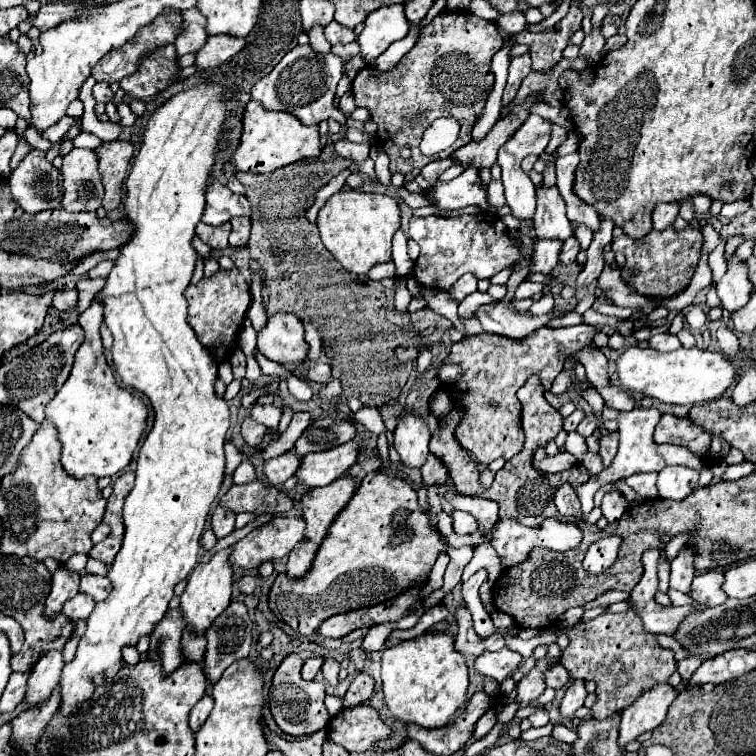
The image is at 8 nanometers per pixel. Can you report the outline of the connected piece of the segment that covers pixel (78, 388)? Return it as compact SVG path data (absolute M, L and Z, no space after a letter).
M99 293L93 297L91 307L79 315L79 325L85 331L85 341L75 355L69 379L47 403L45 417L57 427L61 441L61 465L69 475L77 479L87 475L111 477L129 465L145 429L147 407L139 397L117 385L111 367L105 361L101 343L103 307Z

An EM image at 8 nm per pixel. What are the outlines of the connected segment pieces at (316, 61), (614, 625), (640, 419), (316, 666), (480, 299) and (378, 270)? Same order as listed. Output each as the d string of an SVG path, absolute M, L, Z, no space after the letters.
M297 45L265 77L253 85L251 99L259 101L267 111L291 113L297 119L301 119L301 123L307 123L307 125L317 125L333 117L347 129L347 117L339 109L333 107L335 89L337 89L339 79L343 77L341 59L335 57L333 53L319 57L313 53L311 45Z
M633 611L603 613L581 623L567 635L571 643L563 651L563 667L569 675L575 675L575 679L591 679L597 683L597 703L591 707L593 719L609 719L625 711L625 707L649 687L667 683L677 669L673 651L659 647L655 635L641 627L641 621Z
M635 407L635 409L631 409L631 411L619 415L617 421L619 421L619 435L621 435L621 437L619 437L619 451L617 451L613 463L611 463L605 471L601 471L597 477L591 477L585 487L581 485L581 487L577 489L577 495L579 495L581 505L583 505L581 511L583 511L585 515L589 515L589 513L593 511L593 501L589 501L589 499L593 499L591 493L595 493L599 487L603 487L603 485L607 485L607 483L615 483L615 481L619 481L619 479L623 479L623 477L629 477L629 475L635 475L635 473L661 471L661 469L667 467L667 465L683 465L683 467L695 469L695 471L699 471L699 473L703 473L703 471L709 469L709 465L705 463L705 459L701 459L699 455L693 455L693 451L689 451L687 447L671 445L671 443L667 443L667 445L655 443L653 431L655 431L659 419L661 419L661 413L659 413L655 407L651 407L651 409Z
M309 657L309 659L305 659L305 663L303 663L303 677L305 679L315 679L317 671L321 669L321 665L323 665L321 657Z
M476 291L468 295L458 306L458 316L460 318L469 319L473 318L473 312L477 307L489 303L495 303L496 299L493 299L487 292L482 293Z
M393 261L383 263L383 265L377 265L377 267L373 267L373 269L367 273L369 279L377 279L377 281L381 281L381 279L385 279L385 277L395 277L395 275L397 275L397 269L395 269L395 263L393 263Z

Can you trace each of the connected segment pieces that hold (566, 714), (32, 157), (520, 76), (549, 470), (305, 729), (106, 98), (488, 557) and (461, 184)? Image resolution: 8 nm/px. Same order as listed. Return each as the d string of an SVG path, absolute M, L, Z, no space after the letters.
M573 681L571 687L565 691L565 697L563 697L561 705L559 705L559 715L561 715L563 719L567 719L567 721L573 719L575 711L583 707L585 697L587 697L587 691L585 691L583 681Z
M31 151L9 177L13 199L27 211L39 213L61 207L59 169L45 161L43 151Z
M529 51L523 53L523 55L519 55L519 57L511 57L509 79L507 79L507 87L505 87L505 93L503 93L503 105L509 103L509 101L515 97L521 81L523 81L529 73L531 73L531 55L529 55Z
M563 451L563 453L559 453L554 457L546 457L543 461L536 463L533 461L533 466L541 473L545 474L556 474L561 473L561 471L567 471L569 467L573 467L575 465L575 457L571 455L571 453L567 453L567 451Z
M287 655L277 667L269 689L269 709L273 713L277 727L293 737L305 737L323 729L331 719L323 701L325 701L325 685L321 681L305 681L301 677L301 657Z
M101 81L95 83L95 87L93 87L93 97L95 97L97 103L109 103L109 101L113 101L113 93L111 93L109 85L107 85L107 83L101 83Z
M483 543L483 545L475 547L473 559L469 561L469 565L467 565L465 571L463 571L463 581L469 579L469 577L471 577L473 573L477 573L479 569L487 569L491 583L495 583L495 581L501 577L501 573L503 573L501 561L499 561L499 557L495 555L495 549L491 547L491 543Z
M465 169L457 179L451 181L437 181L435 187L423 191L415 181L405 185L407 191L411 193L423 193L433 207L451 211L451 209L461 209L467 205L479 205L483 211L487 209L487 199L485 199L485 185L479 179L477 169Z

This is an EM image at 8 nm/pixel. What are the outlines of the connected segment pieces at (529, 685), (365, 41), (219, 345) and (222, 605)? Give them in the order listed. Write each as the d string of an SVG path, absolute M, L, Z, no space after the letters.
M539 659L535 663L535 667L517 683L517 695L515 701L521 707L529 707L543 691L545 691L545 681L543 681L543 673L553 665L553 659Z
M401 3L373 11L365 19L363 31L357 37L361 45L361 57L365 57L371 65L377 55L381 55L393 41L403 39L407 31L409 21L405 19L405 7Z
M239 269L233 271L217 271L209 279L201 279L197 285L189 285L185 289L185 299L189 303L187 321L197 333L197 339L203 347L211 351L211 355L219 361L225 361L233 347L237 345L237 335L241 331L243 317L251 305L251 293L245 277Z
M231 549L217 551L209 563L197 563L193 573L187 579L187 587L181 595L181 615L187 623L187 627L193 629L195 635L205 635L205 631L211 627L211 623L227 609L231 603L231 587L233 587L233 569L229 565L229 553Z

